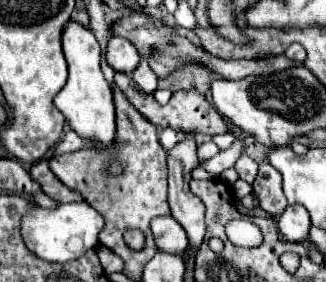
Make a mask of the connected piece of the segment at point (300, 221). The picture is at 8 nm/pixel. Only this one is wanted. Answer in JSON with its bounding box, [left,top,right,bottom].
[278,205,310,241]

